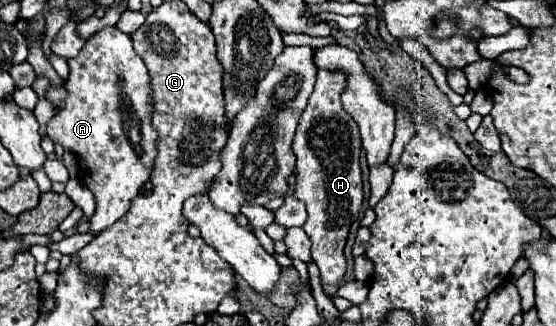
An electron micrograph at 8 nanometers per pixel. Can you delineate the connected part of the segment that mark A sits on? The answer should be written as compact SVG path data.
M106 27L94 33L80 51L80 55L70 59L68 65L70 77L66 81L66 107L50 119L48 137L78 155L82 181L96 197L96 213L90 219L90 231L100 233L126 214L130 201L134 199L134 195L138 195L140 187L144 185L144 181L148 181L152 173L158 135L152 127L150 75L144 61L134 53L132 39L116 27Z

